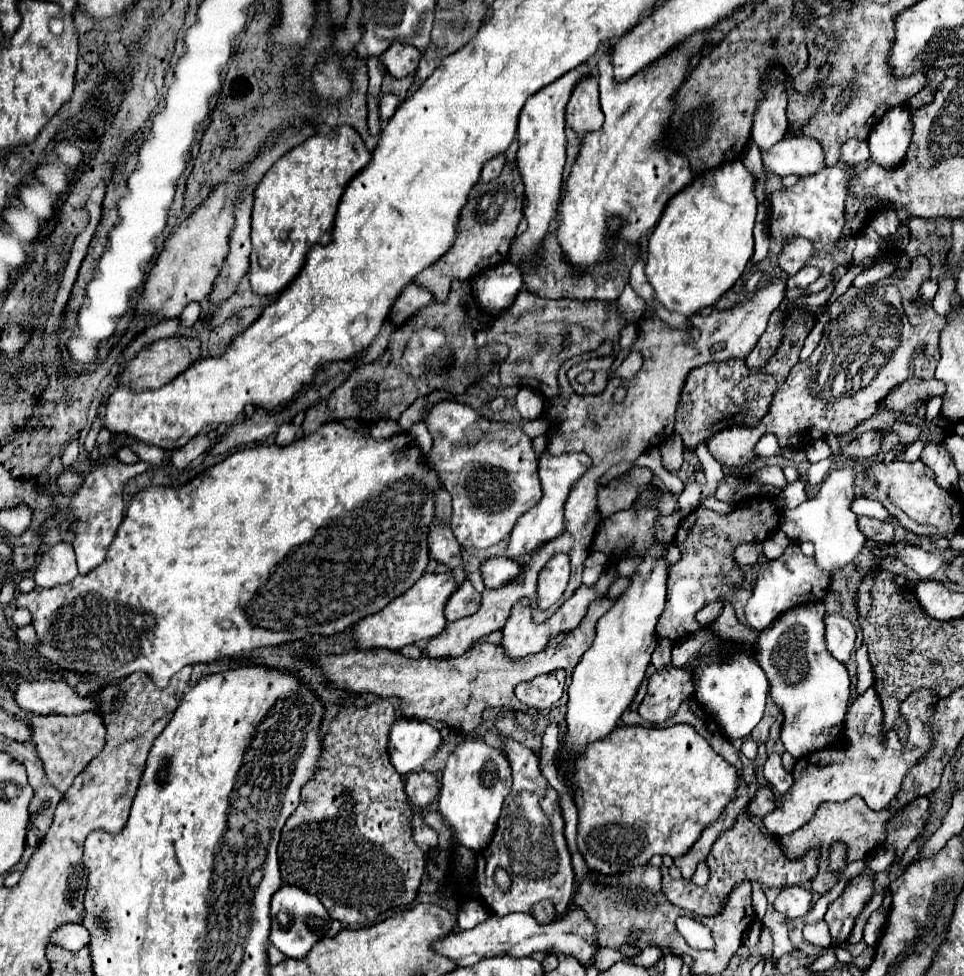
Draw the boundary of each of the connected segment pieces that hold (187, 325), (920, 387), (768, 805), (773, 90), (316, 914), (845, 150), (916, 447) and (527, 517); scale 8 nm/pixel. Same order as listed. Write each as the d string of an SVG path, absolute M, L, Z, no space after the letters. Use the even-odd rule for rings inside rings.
M190 303L182 312L180 319L182 321L182 331L178 333L180 336L192 337L194 336L194 330L192 325L198 320L200 315L200 303Z
M912 377L912 379L896 385L884 401L886 401L886 407L890 407L894 411L904 411L914 403L918 403L922 399L930 399L934 395L942 395L944 391L946 391L946 385L940 379L932 377L926 381L926 379Z
M764 787L764 789L758 789L756 797L750 801L750 805L748 805L746 811L748 811L750 815L764 817L764 815L772 813L772 811L776 809L776 805L778 805L778 799L776 799L774 791L768 789L768 787Z
M768 79L766 87L770 89L766 89L766 99L762 99L760 107L756 109L752 127L752 141L758 145L760 151L770 149L788 133L784 85L776 85L776 79Z
M282 885L274 893L270 915L272 915L270 943L292 959L304 959L310 953L310 949L326 935L326 929L332 923L328 911L324 909L324 905L316 895L310 895L304 889L292 885Z
M848 139L848 143L844 143L844 147L842 147L840 161L848 163L848 165L858 165L862 161L868 161L868 157L870 157L870 149L868 149L866 141Z
M918 439L913 444L907 445L906 450L904 452L901 452L896 457L896 460L905 461L905 462L913 462L919 459L924 446L925 446L925 441Z
M544 451L538 457L538 475L542 481L542 499L536 505L536 509L532 507L528 513L524 513L520 517L520 521L516 523L516 527L510 533L510 541L508 541L508 557L518 561L518 555L528 553L530 549L556 539L558 535L564 533L564 503L568 499L568 493L572 491L574 483L580 481L580 477L588 471L592 459L586 453L562 453L562 455L550 455L548 451Z

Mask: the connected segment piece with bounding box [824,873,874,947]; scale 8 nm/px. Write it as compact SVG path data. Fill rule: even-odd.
M860 873L850 877L840 897L830 903L824 921L830 927L834 947L848 943L858 915L872 899L872 891L874 891L874 877L870 877L868 873Z

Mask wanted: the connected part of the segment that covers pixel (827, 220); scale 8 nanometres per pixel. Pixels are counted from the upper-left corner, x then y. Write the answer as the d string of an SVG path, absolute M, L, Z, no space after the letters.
M824 167L824 171L802 177L788 189L778 189L768 195L770 201L770 233L778 245L786 245L794 237L835 244L844 235L846 225L848 179L840 167Z

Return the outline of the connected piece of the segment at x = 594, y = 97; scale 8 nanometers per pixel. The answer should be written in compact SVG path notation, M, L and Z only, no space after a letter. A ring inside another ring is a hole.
M594 75L582 77L566 105L566 123L576 133L588 133L602 127L604 115L598 103L598 81Z

